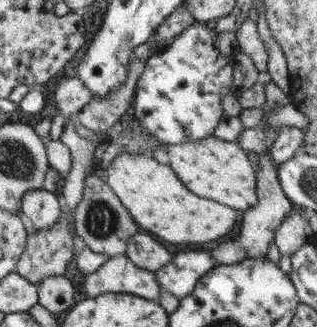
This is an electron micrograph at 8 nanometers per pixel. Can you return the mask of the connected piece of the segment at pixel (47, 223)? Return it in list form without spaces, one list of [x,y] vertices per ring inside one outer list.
[[[42,188],[29,190],[21,195],[20,211],[36,230],[51,229],[59,221],[61,202],[58,194]]]

